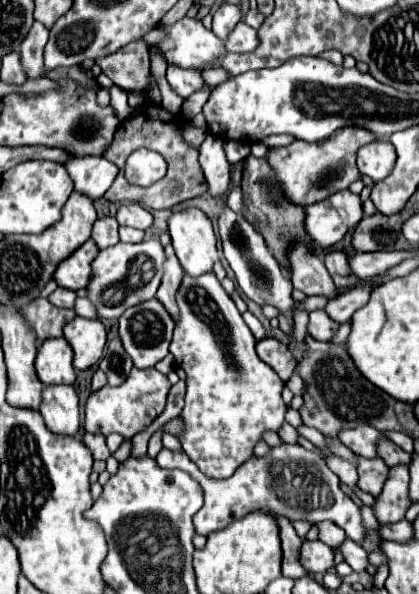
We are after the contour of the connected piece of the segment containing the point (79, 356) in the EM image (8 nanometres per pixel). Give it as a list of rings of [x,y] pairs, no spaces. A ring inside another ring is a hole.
[[[77,316],[69,324],[65,324],[65,340],[71,344],[75,358],[73,366],[77,370],[91,368],[101,356],[107,342],[107,328],[101,320],[89,320]]]

